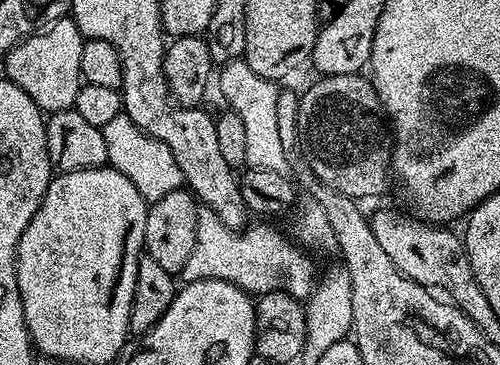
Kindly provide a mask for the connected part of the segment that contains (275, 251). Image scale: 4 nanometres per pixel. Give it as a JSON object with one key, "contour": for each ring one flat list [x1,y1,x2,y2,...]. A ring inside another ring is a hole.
{"contour":[[198,210,197,244,191,257,187,257,187,265,183,265,179,272,180,278,185,283,200,279,225,279,254,297,272,291,285,291,296,297,308,296,315,283,313,263,307,256,301,255,305,254,302,248,286,232,285,236,265,223,253,226,246,226,242,232,232,231,219,221,214,211]]}

